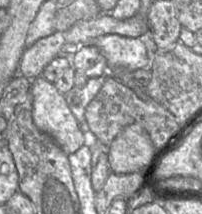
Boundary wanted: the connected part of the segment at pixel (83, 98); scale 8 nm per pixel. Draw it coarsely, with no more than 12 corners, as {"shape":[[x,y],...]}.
{"shape":[[107,74],[63,94],[83,133],[89,131],[86,107]]}

